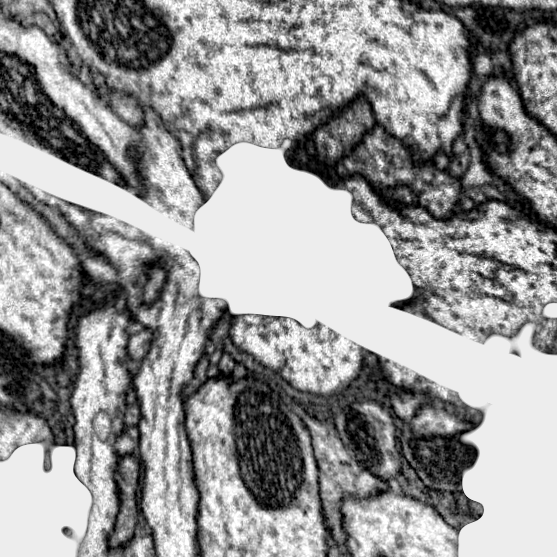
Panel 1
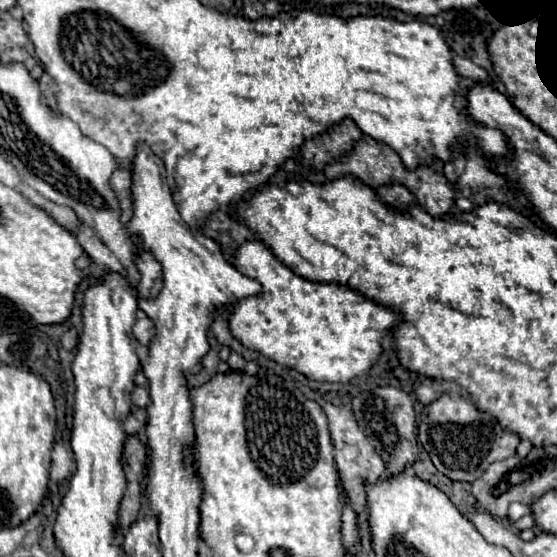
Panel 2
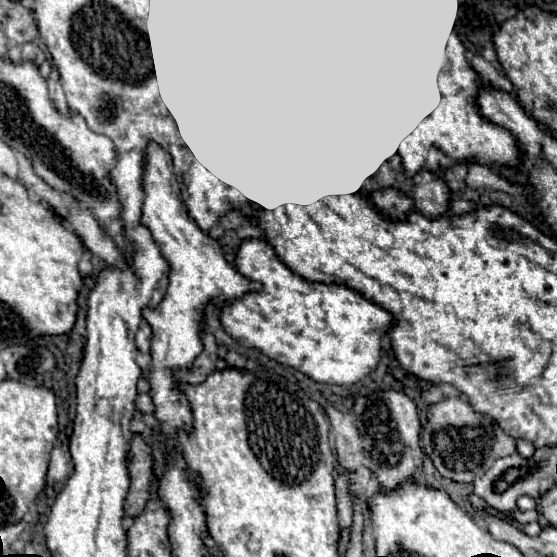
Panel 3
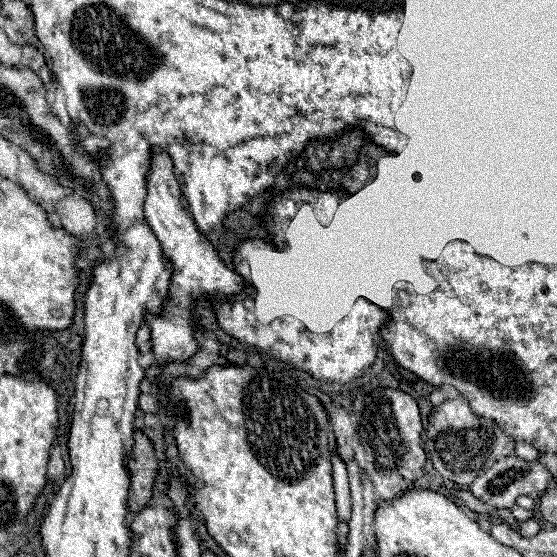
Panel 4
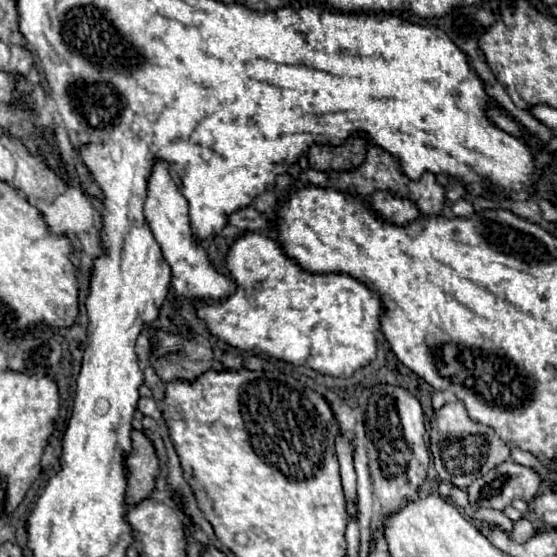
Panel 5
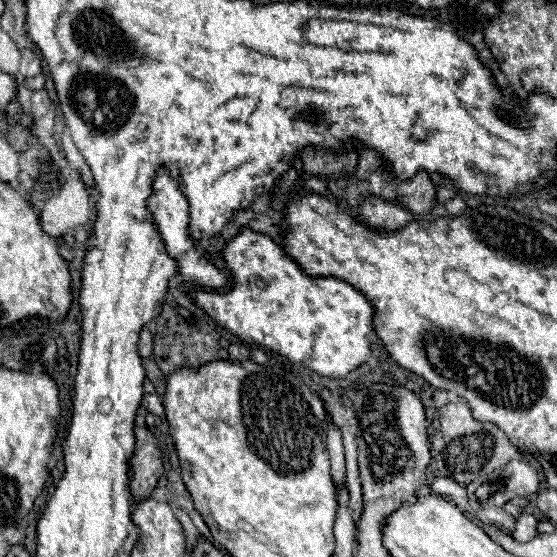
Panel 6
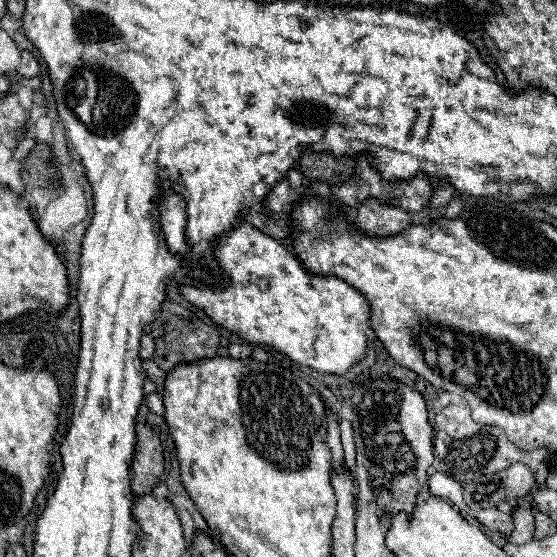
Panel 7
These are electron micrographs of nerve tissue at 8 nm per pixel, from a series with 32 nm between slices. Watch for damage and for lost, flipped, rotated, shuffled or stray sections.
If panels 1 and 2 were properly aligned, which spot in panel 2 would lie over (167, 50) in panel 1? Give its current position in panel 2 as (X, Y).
(167, 79)

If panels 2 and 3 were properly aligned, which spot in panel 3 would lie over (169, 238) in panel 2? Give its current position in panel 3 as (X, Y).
(177, 237)

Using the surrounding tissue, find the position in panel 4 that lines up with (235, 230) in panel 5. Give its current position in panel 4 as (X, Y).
(235, 229)

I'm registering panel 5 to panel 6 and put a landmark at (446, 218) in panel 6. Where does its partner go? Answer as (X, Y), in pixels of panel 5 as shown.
(452, 220)

